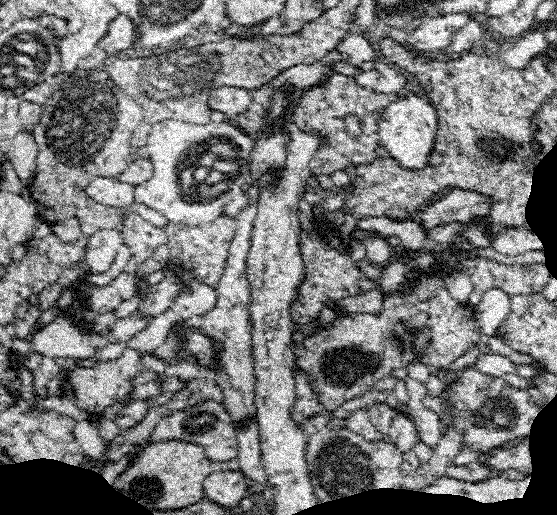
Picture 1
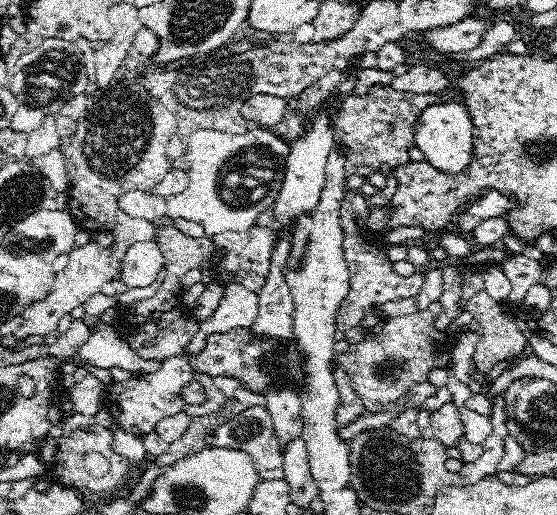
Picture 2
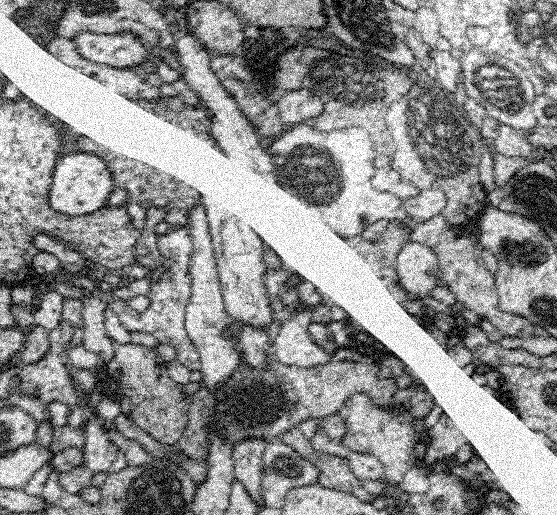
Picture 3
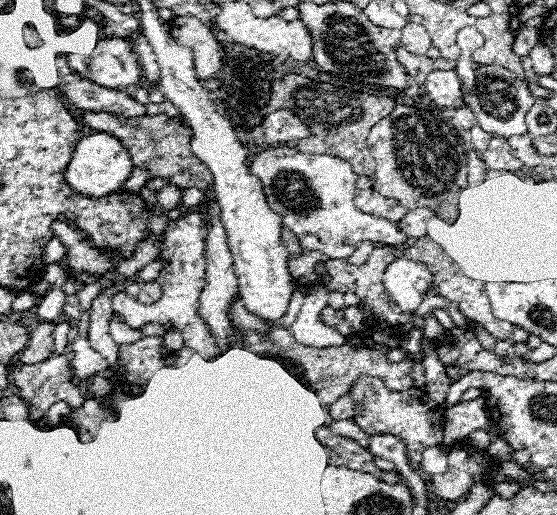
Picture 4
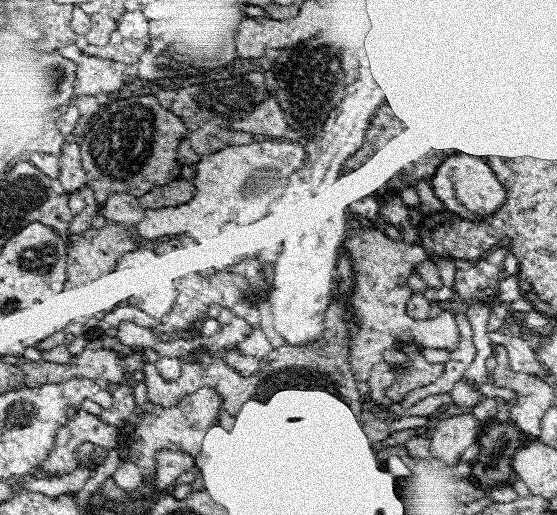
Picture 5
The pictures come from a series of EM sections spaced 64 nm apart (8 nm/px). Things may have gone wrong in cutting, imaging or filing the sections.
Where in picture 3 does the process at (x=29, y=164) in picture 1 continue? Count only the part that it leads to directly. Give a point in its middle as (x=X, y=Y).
(x=504, y=166)

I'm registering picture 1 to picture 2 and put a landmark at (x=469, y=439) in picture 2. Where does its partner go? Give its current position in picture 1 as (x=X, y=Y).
(x=424, y=438)

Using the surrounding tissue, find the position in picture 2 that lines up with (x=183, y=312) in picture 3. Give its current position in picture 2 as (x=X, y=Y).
(x=351, y=276)

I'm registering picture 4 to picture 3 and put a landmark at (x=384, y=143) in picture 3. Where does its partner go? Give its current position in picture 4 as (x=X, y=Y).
(x=366, y=164)

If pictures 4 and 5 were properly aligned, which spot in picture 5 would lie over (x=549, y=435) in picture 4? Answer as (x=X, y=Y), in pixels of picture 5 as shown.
(x=12, y=443)

